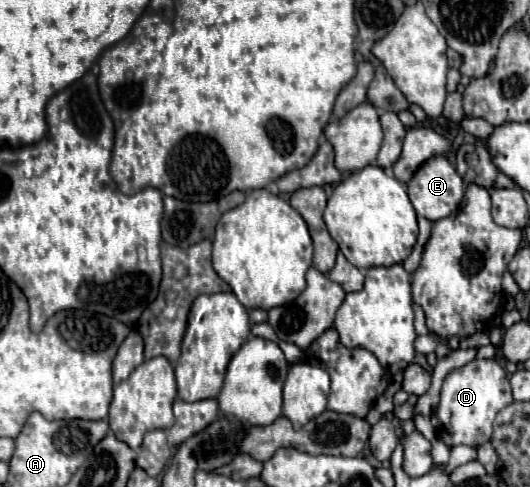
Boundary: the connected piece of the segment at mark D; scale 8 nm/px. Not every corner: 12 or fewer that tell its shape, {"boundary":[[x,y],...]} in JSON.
{"boundary":[[475,358],[453,370],[431,412],[439,440],[489,442],[513,402],[507,372]]}

